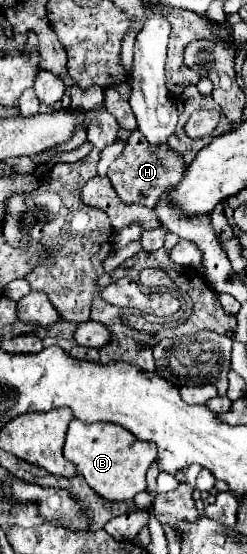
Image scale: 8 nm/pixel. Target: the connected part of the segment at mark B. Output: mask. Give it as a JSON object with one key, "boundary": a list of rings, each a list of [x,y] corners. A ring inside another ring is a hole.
{"boundary":[[[72,420],[66,434],[64,456],[76,464],[78,472],[86,478],[88,486],[96,494],[106,500],[120,502],[132,500],[138,492],[146,490],[146,470],[156,460],[156,448],[154,444],[146,444],[134,438],[134,434],[118,424],[84,424],[80,420]]]}

